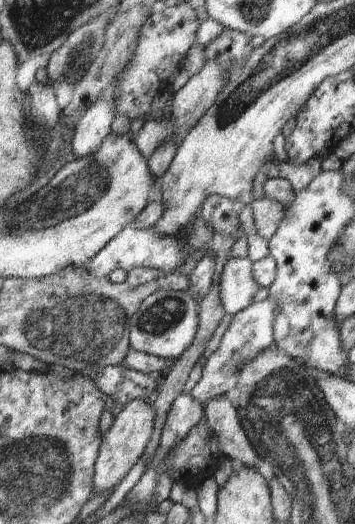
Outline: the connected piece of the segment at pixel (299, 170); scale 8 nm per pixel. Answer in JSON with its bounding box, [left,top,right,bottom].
[267,154,323,196]

